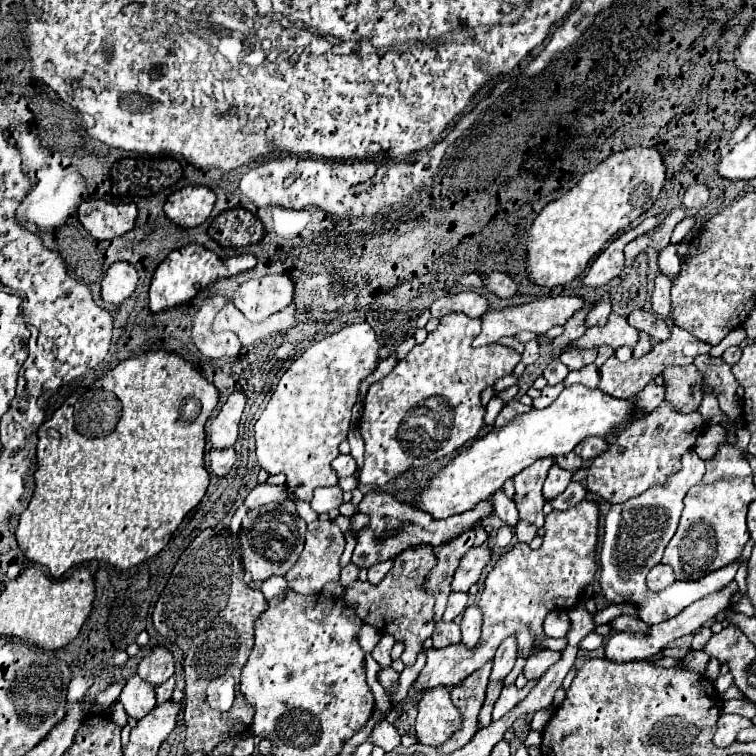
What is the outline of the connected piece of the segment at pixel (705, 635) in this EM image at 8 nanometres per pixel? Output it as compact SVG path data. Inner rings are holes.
M709 626L699 628L699 630L695 632L693 642L691 642L691 650L703 650L703 646L707 644L707 640L709 640L711 636L713 636L713 632L711 632L711 628L709 628Z

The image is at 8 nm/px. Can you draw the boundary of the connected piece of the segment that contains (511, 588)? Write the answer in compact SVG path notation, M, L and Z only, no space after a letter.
M583 500L579 506L557 512L553 510L545 516L545 538L539 550L531 550L527 544L517 544L511 552L503 554L495 568L485 580L485 590L479 600L479 610L483 612L483 632L481 640L473 650L465 650L461 644L451 644L445 648L425 648L427 662L413 682L415 690L427 690L435 686L453 688L465 680L473 670L481 668L485 662L493 660L497 646L509 636L517 634L519 652L527 656L535 654L529 630L535 636L545 636L543 620L549 612L571 610L581 598L581 590L589 586L597 572L595 544L597 544L597 514L599 506L595 502Z

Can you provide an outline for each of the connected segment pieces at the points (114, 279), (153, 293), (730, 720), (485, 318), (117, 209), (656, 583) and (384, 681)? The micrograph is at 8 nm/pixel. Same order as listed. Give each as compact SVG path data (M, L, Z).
M127 262L111 264L101 280L101 300L111 304L121 304L133 294L137 280L139 280L137 270Z
M187 244L181 250L173 250L155 268L155 274L151 278L151 288L149 288L149 308L151 308L151 312L161 312L161 310L179 306L183 302L189 302L199 290L203 290L211 282L235 276L235 274L245 272L245 270L251 270L255 264L257 264L257 260L251 254L239 254L239 256L231 256L231 258L219 258L215 252L207 250L205 246Z
M721 714L719 720L717 720L717 732L713 736L715 746L725 748L725 746L733 744L737 732L743 730L743 728L749 728L749 726L751 726L751 720L747 720L743 716L737 716L737 714Z
M553 296L553 298L541 298L541 300L529 302L529 304L523 304L523 306L515 306L515 308L503 308L503 310L495 310L495 312L489 310L489 312L485 312L481 316L481 334L477 336L477 340L473 340L473 348L495 344L495 342L499 342L499 338L517 336L523 330L541 336L549 328L553 328L557 324L563 326L573 316L573 312L581 310L581 306L583 306L581 298L575 298L575 296Z
M87 200L79 204L77 218L93 238L111 240L133 230L137 206L133 202L111 204L105 200Z
M657 564L651 568L651 572L647 574L647 586L653 590L653 592L659 592L663 588L667 588L669 584L675 582L675 574L673 574L673 568L667 566L667 564Z
M387 666L387 668L381 668L381 670L379 670L377 680L379 680L379 684L385 686L385 688L395 688L395 686L397 686L397 680L399 680L399 674L397 674L391 666Z

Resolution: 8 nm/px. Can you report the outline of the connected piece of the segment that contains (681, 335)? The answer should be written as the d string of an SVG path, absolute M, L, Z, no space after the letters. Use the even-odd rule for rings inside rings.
M673 326L669 340L655 344L655 346L651 348L651 352L645 354L645 356L639 358L639 360L619 362L615 356L611 356L611 358L601 366L601 370L599 370L599 374L601 374L599 388L601 388L605 394L613 396L613 398L631 400L631 398L637 396L651 380L655 380L655 378L665 370L665 366L685 366L685 364L691 364L691 362L695 360L695 356L705 354L705 352L709 352L709 350L711 350L709 344L693 338L689 332L681 330L679 326ZM685 342L687 342L687 344L685 344ZM683 354L685 354L685 360L683 360Z

